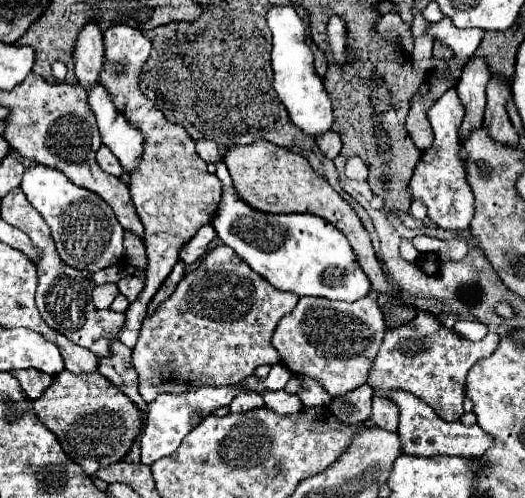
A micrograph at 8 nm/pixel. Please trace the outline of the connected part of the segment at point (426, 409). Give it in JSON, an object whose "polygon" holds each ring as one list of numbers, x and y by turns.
{"polygon":[[391,391,391,393,383,393,385,397,389,397,391,401,397,403,399,411,401,411,401,419,399,419,399,437,403,443,403,453,407,455,463,455,463,457,481,457,491,445,493,445,493,437,489,433,485,433,479,425,463,425,459,421,451,421,445,423,427,403,423,403,421,399,417,399,415,395,409,395,405,391]]}

